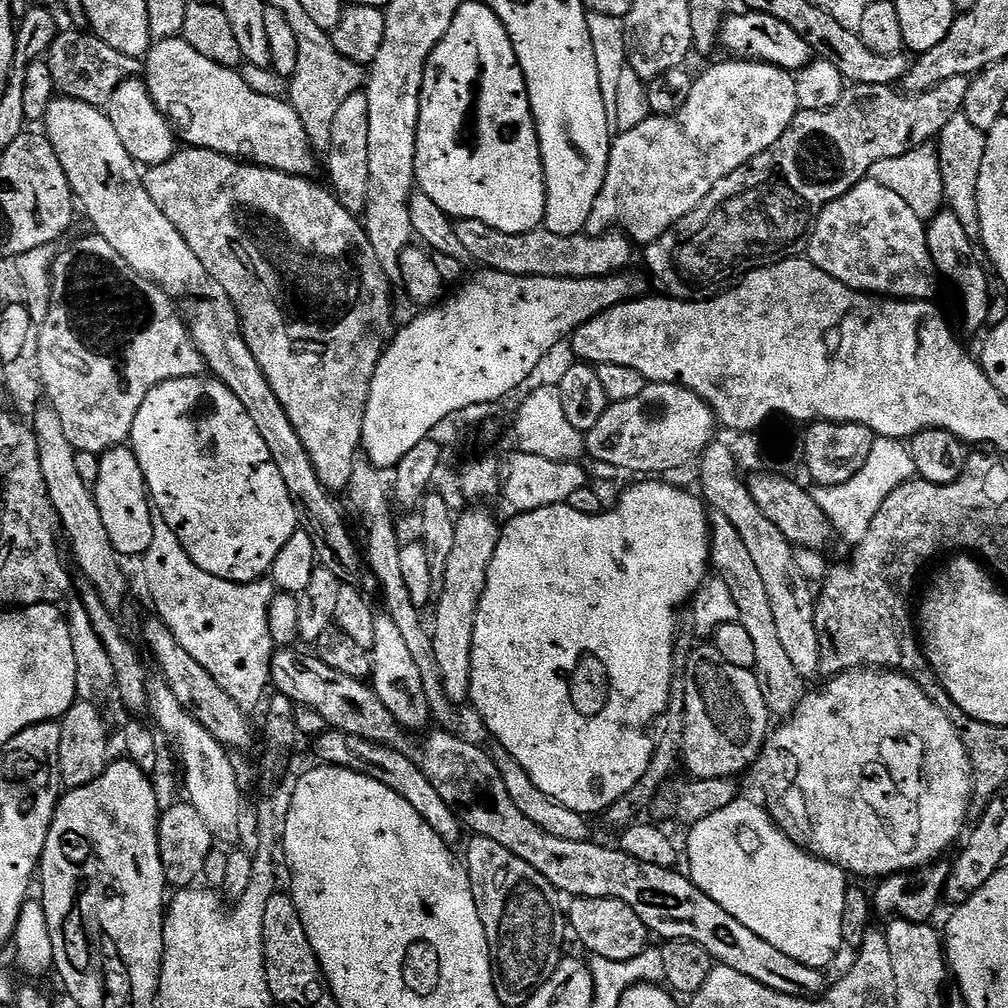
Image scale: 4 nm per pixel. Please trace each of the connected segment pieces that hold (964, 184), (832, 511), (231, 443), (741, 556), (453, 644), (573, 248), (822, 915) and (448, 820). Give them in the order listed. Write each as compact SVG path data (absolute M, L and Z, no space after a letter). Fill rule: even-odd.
M964 115L950 118L938 137L936 153L942 166L942 186L944 187L944 198L947 211L958 217L966 234L979 237L980 219L978 218L978 176L982 174L982 158L986 158L987 135L970 122L970 118Z
M885 436L879 437L874 442L874 450L870 450L870 458L850 482L842 482L838 486L829 488L817 487L814 495L818 506L822 506L822 512L834 526L837 537L845 540L848 546L855 546L866 538L866 530L870 530L870 524L874 522L874 516L878 510L882 510L882 502L898 490L907 480L916 476L914 458L910 454L908 444L903 440L891 440Z
M201 374L190 378L174 378L154 386L154 390L146 394L142 406L138 406L138 414L134 417L130 437L130 447L132 453L138 458L138 466L142 466L142 474L153 505L162 510L162 515L169 524L170 530L178 536L178 541L196 566L200 566L214 578L230 579L234 583L254 583L271 573L274 558L278 558L282 546L286 546L286 542L290 542L290 538L298 531L296 502L290 490L286 490L286 482L282 482L282 470L278 470L274 458L270 458L270 446L266 446L266 441L258 432L258 426L254 426L254 421L250 418L246 406L242 406L240 399L221 380L208 374Z
M713 511L710 516L712 525L712 558L711 567L718 571L718 578L726 582L734 603L738 605L740 619L738 623L746 626L750 639L754 641L755 674L762 686L762 696L766 698L766 706L773 717L787 718L800 705L806 695L805 677L794 670L794 662L786 654L786 646L782 646L782 634L778 634L778 622L774 622L774 610L770 607L770 594L762 582L762 574L755 568L750 559L750 549L742 542L738 530L730 523L726 514Z
M472 508L456 522L454 550L446 558L446 583L435 601L436 625L431 625L434 654L438 657L438 670L444 692L453 704L460 706L469 699L470 674L472 673L472 647L474 622L482 594L486 590L488 567L500 541L501 521L496 521L484 508Z
M477 220L455 221L458 238L462 238L462 246L466 246L468 260L477 260L484 268L493 268L499 272L515 276L545 276L546 278L598 278L611 276L614 272L625 271L632 260L634 245L623 232L613 230L600 236L581 234L563 236L550 234L544 227L534 232L522 234L506 234L502 230L494 230L494 226L486 226L486 222Z
M738 798L730 806L710 814L710 818L702 818L702 822L691 825L689 832L692 833L688 836L688 852L686 848L686 860L688 856L686 872L692 877L693 882L698 886L698 890L702 890L707 896L714 898L714 902L718 902L718 906L722 906L722 910L726 910L726 914L734 914L734 918L738 918L738 922L742 922L742 926L754 930L754 934L758 934L758 938L766 938L766 942L770 942L770 946L782 950L782 954L790 954L790 958L798 958L798 962L806 962L810 967L821 970L827 969L827 964L835 962L840 948L845 947L842 938L842 910L846 910L846 894L850 887L850 880L845 869L838 864L830 863L829 860L822 860L819 856L813 856L811 852L804 851L772 821L772 815L768 813L768 809L764 807L763 803L757 801L755 804L752 800Z
M335 730L324 731L315 737L314 743L316 743L316 756L320 759L317 761L321 765L349 768L390 787L396 794L401 794L402 798L405 798L406 802L422 815L427 825L449 846L456 846L462 834L464 835L464 827L457 818L456 812L443 801L438 790L435 790L418 766L415 766L414 762L400 751L386 747L384 744L375 744L373 740L367 740L361 736Z

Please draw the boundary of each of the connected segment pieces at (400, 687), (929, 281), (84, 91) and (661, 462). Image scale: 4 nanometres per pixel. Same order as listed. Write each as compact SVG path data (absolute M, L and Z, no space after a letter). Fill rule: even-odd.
M374 615L374 647L370 651L372 653L370 683L378 698L382 698L382 706L386 706L386 710L390 710L390 714L394 714L394 718L407 731L416 734L427 729L433 723L433 719L430 702L426 702L426 690L422 686L422 673L414 663L410 649L406 646L406 641L403 640L392 615Z
M871 178L864 180L858 186L854 186L846 194L842 194L842 198L830 202L830 206L826 206L821 210L819 216L814 221L812 241L808 244L806 256L807 259L814 262L814 266L818 266L818 270L826 270L826 274L830 274L830 278L838 278L838 282L850 286L854 291L867 292L873 296L895 298L898 300L926 300L932 302L937 299L936 291L939 290L940 284L942 285L941 277L938 275L934 266L934 258L930 254L928 229L925 221L920 220L918 214L914 214L914 210L910 210L910 206L906 206L906 202L902 198L898 198L898 194L894 194L894 190L886 190L886 186L878 186L878 182L874 182Z
M88 30L61 31L53 44L48 47L46 61L50 68L55 91L61 97L86 102L101 110L107 109L110 94L122 86L124 80L135 80L145 71L146 64L139 56L123 56L106 46L102 38Z
M649 383L642 390L642 394L638 394L638 398L630 398L630 402L618 402L617 404L609 403L606 414L602 414L602 418L598 422L598 426L594 426L594 430L590 430L586 434L586 452L590 457L593 456L593 461L601 464L613 464L618 470L624 468L628 472L644 472L640 474L664 474L660 472L672 472L675 468L684 468L688 463L699 461L700 456L707 450L709 446L717 439L716 428L718 429L718 421L716 413L713 412L712 407L703 400L698 394L694 394L690 390L686 390L677 384L654 384Z

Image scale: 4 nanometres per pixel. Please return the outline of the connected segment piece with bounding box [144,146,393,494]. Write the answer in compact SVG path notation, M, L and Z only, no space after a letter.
M191 146L181 147L166 162L151 165L144 176L144 185L150 198L154 198L154 206L158 206L158 210L162 210L162 214L166 214L170 222L174 222L178 234L186 238L186 246L190 246L190 250L198 254L198 262L202 262L214 282L220 283L222 290L230 294L236 313L240 316L244 340L250 346L250 354L254 354L258 366L262 366L262 374L266 374L274 394L278 394L278 402L282 402L294 430L298 430L298 438L302 438L302 446L306 446L306 454L310 454L310 462L314 462L314 470L318 470L322 486L326 486L333 494L340 494L347 489L350 474L354 474L354 466L362 452L362 426L370 394L370 382L374 378L381 351L393 331L392 288L388 285L391 284L390 278L378 262L374 246L370 246L370 238L363 223L346 211L327 187L319 188L318 185L311 184L312 182L302 176L287 176L286 173L273 168L261 168L233 160L231 156Z

